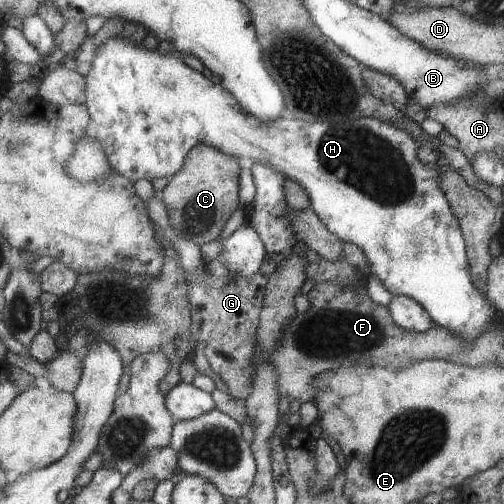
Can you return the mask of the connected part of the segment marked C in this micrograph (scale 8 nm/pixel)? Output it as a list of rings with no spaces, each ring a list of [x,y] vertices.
[[[203,142],[196,145],[186,155],[182,169],[169,178],[167,186],[159,193],[167,208],[171,228],[175,228],[175,234],[195,242],[199,247],[217,240],[217,236],[220,236],[219,228],[227,222],[229,214],[237,208],[239,172],[241,166],[237,164],[235,156],[225,154],[223,150]]]

